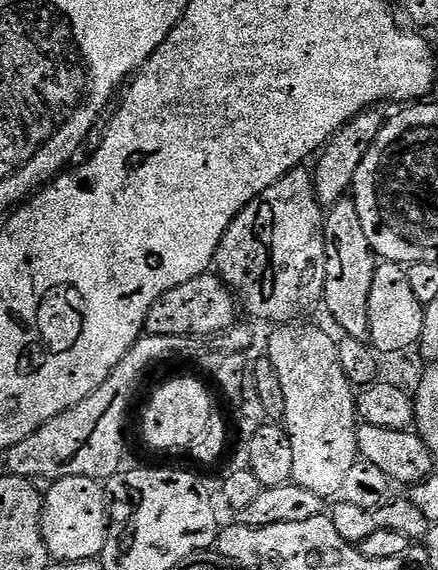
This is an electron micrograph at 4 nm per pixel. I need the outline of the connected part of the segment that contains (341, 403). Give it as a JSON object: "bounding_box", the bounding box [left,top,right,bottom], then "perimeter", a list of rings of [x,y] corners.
{"bounding_box":[267,322,359,498],"perimeter":[[[309,322],[282,324],[272,329],[269,336],[269,352],[267,359],[275,366],[275,374],[279,378],[279,386],[283,386],[283,406],[285,414],[283,427],[291,438],[292,483],[311,490],[323,498],[341,494],[347,474],[351,466],[359,459],[357,446],[357,398],[354,384],[343,372],[337,353],[338,341],[329,337],[321,328],[312,328]]]}

